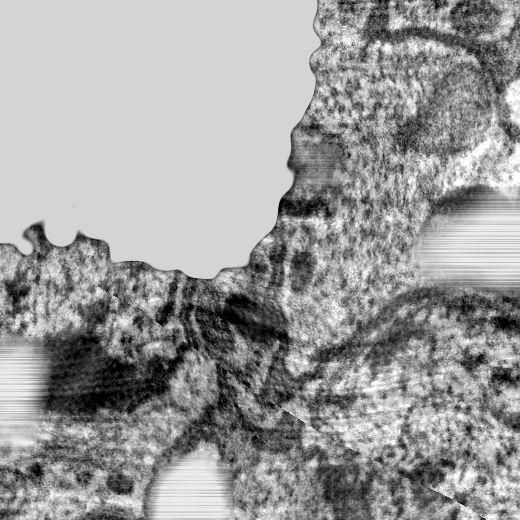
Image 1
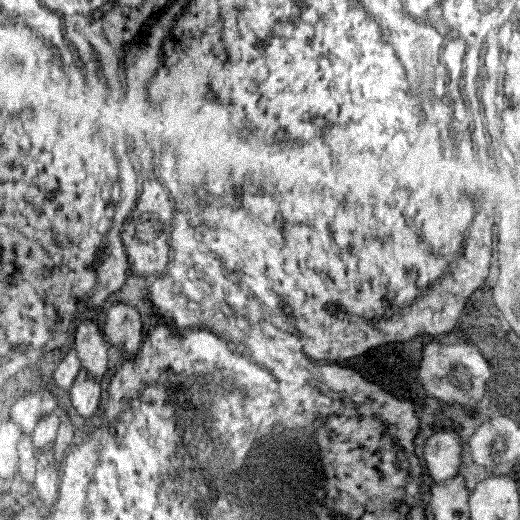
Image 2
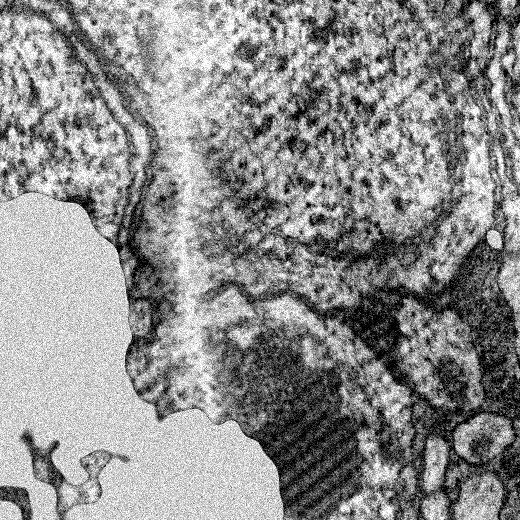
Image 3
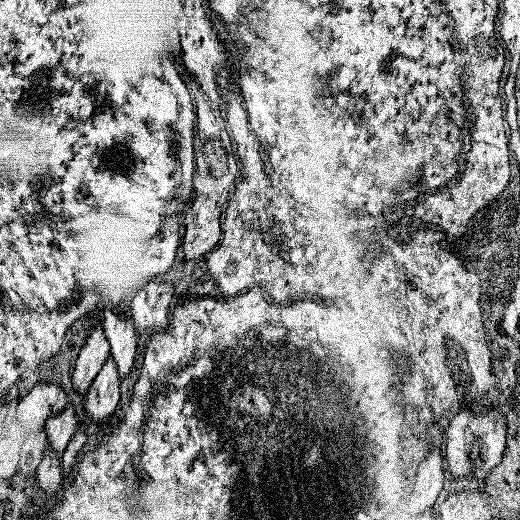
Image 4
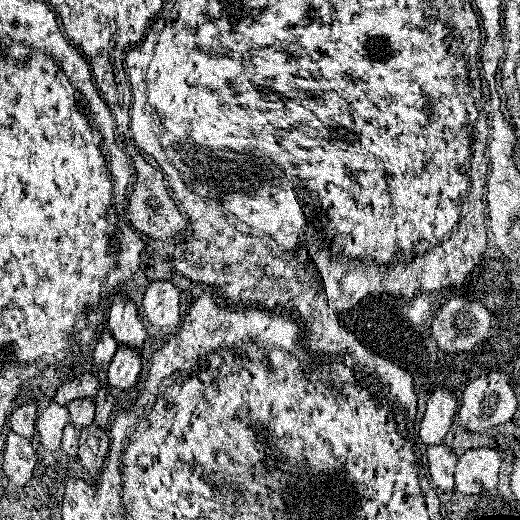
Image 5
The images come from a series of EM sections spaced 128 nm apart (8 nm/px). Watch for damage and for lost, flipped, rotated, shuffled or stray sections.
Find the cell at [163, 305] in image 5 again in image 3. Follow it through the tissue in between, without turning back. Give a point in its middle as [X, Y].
[134, 318]

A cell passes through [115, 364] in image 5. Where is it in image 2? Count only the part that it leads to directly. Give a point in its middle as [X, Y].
[85, 395]

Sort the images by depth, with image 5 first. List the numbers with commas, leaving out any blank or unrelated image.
5, 2, 3, 4, 1

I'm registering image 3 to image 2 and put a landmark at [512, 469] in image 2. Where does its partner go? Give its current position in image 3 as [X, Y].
[498, 452]

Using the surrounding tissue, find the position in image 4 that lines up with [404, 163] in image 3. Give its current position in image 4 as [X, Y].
[421, 144]

